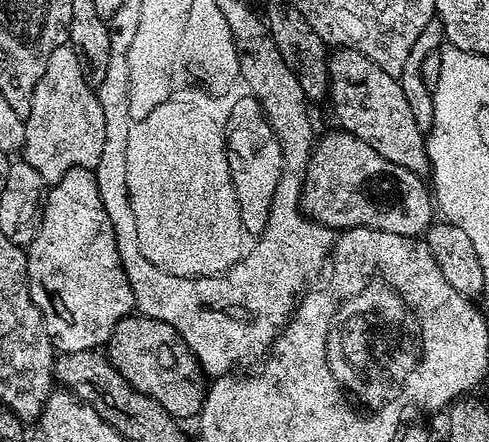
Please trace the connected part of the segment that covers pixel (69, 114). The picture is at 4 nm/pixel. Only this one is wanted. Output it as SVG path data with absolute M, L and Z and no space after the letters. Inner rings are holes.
M65 43L49 54L45 74L41 74L41 82L37 82L31 95L22 159L50 186L74 168L95 169L105 150L105 140L105 114L96 89L85 78L77 53L70 43Z

